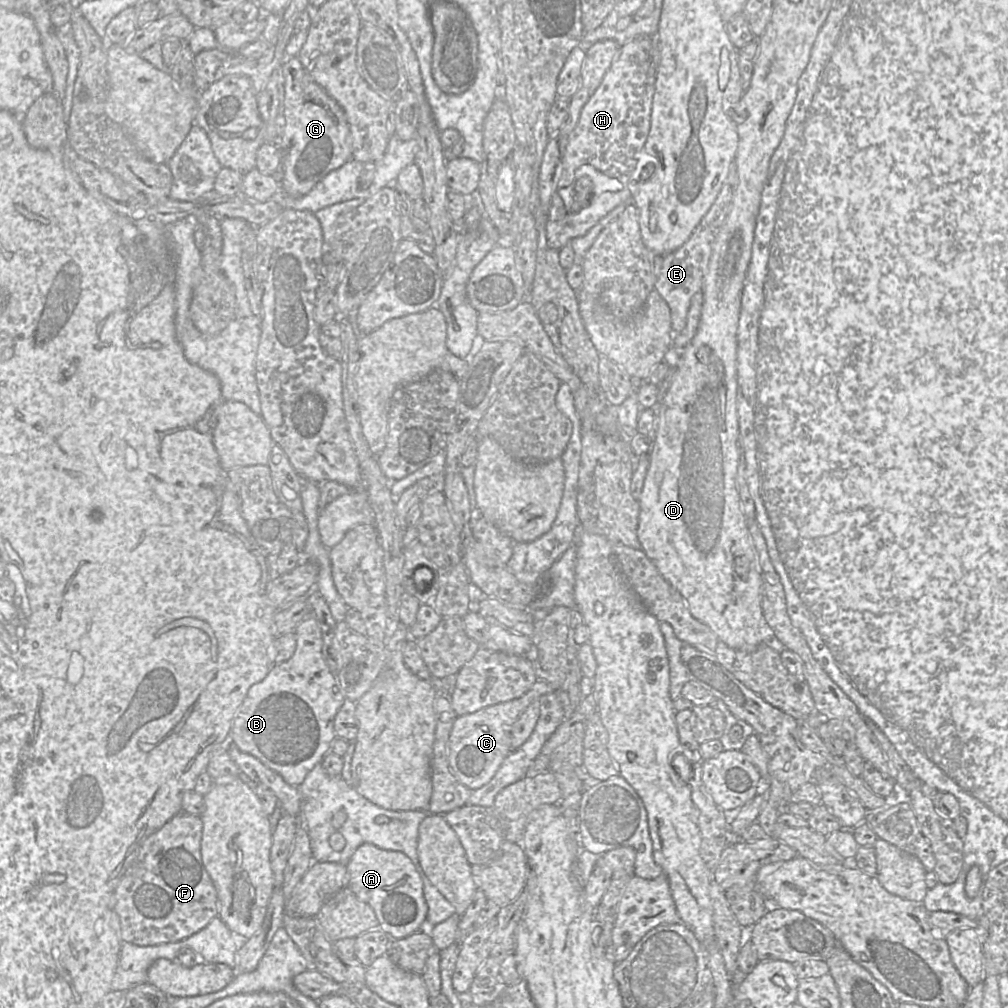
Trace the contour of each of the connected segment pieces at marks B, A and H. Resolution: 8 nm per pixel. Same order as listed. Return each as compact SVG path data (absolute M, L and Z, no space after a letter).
M313 612L294 629L296 648L293 655L272 666L266 677L252 685L233 718L230 741L242 752L259 759L277 772L288 784L299 787L307 774L330 752L330 744L337 737L334 719L346 700L339 690L323 653L324 640Z
M365 843L356 849L346 867L349 875L347 887L373 908L379 921L379 928L392 939L408 937L424 927L427 904L423 893L423 881L406 854L383 850Z
M639 37L622 45L600 85L582 108L563 151L560 176L550 203L550 206L559 207L560 213L564 213L560 220L547 221L546 240L551 248L559 250L572 239L584 235L618 205L633 202L630 181L639 178L639 154L646 143L651 124L657 68L657 42L654 37Z

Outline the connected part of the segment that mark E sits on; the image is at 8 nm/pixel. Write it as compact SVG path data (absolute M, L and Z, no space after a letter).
M733 162L717 198L706 215L701 219L690 238L673 252L654 255L653 271L655 289L660 293L670 308L673 335L678 334L685 327L691 299L694 294L701 291L714 239L730 210L736 188L736 181L737 170L735 162Z

